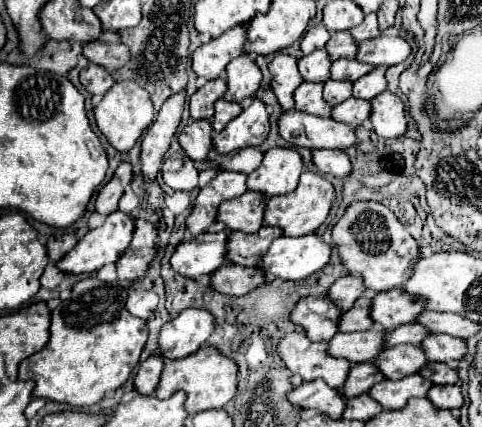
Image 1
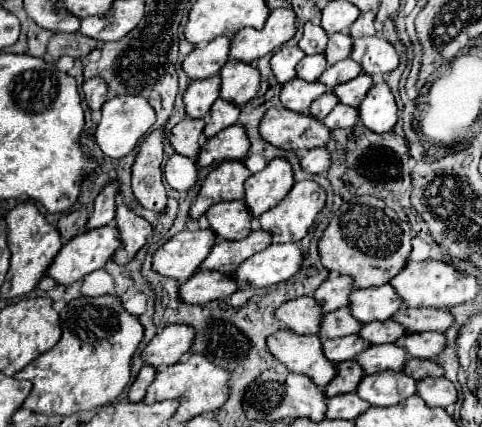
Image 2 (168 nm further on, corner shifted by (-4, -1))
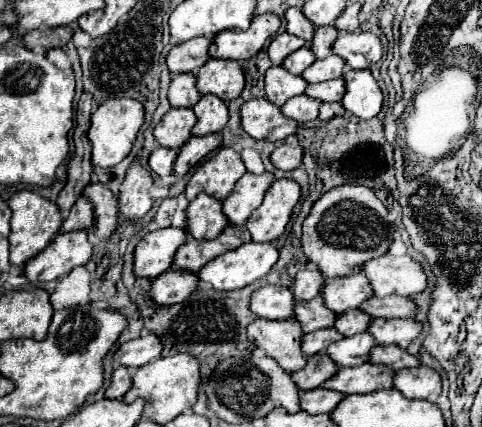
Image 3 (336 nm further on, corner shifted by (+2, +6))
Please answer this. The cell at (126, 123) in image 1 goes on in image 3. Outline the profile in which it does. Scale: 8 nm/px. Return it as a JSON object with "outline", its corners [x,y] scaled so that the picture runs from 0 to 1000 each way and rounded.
{"outline":[[[232,230],[207,244],[203,258],[191,267],[191,290],[183,304],[183,328],[191,337],[191,384],[199,393],[232,393],[245,379],[253,379],[274,351],[274,337],[295,290],[299,253],[274,230]]]}

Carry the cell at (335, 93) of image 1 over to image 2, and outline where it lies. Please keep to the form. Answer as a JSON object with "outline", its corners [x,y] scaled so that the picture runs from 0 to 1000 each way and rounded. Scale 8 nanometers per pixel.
{"outline":[[[676,213],[672,222],[664,222],[664,227],[647,241],[647,251],[643,251],[643,269],[668,283],[668,279],[693,255],[693,246],[701,246],[701,227],[689,222],[689,213]]]}

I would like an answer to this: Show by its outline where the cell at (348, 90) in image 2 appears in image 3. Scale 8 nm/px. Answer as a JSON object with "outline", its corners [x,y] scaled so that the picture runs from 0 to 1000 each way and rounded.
{"outline":[[[697,183],[664,197],[639,197],[639,211],[631,211],[631,220],[664,239],[705,239],[714,225],[714,187]]]}

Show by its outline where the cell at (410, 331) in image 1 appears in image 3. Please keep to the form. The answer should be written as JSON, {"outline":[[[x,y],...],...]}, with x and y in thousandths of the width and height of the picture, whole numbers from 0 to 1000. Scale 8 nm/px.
{"outline":[[[722,726],[722,731],[710,731],[705,740],[697,735],[697,759],[693,768],[710,782],[710,787],[734,787],[743,778],[722,778],[722,773],[759,773],[763,759],[768,759],[768,740],[751,726]]]}

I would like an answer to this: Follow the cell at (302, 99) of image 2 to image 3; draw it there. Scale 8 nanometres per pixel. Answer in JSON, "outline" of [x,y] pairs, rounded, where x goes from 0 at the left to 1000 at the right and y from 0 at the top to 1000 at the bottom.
{"outline":[[[564,155],[556,159],[552,178],[548,178],[548,215],[552,215],[552,234],[585,248],[589,239],[598,239],[606,225],[631,220],[635,211],[635,187],[627,178],[610,178],[598,164],[589,164],[585,155]]]}

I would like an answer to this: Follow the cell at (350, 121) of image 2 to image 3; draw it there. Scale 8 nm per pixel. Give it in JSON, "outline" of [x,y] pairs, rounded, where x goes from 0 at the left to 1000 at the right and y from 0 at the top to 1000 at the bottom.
{"outline":[[[685,239],[685,244],[664,244],[664,267],[660,276],[664,281],[685,281],[685,276],[697,276],[697,272],[710,272],[714,267],[714,253],[705,239]]]}

